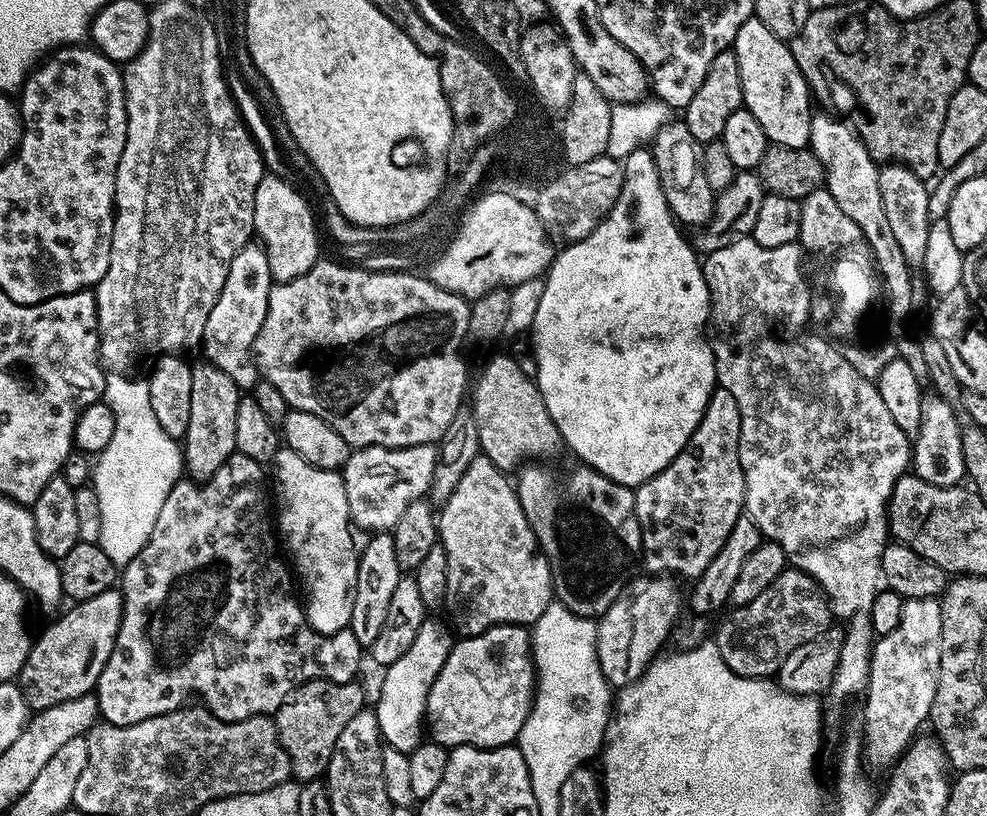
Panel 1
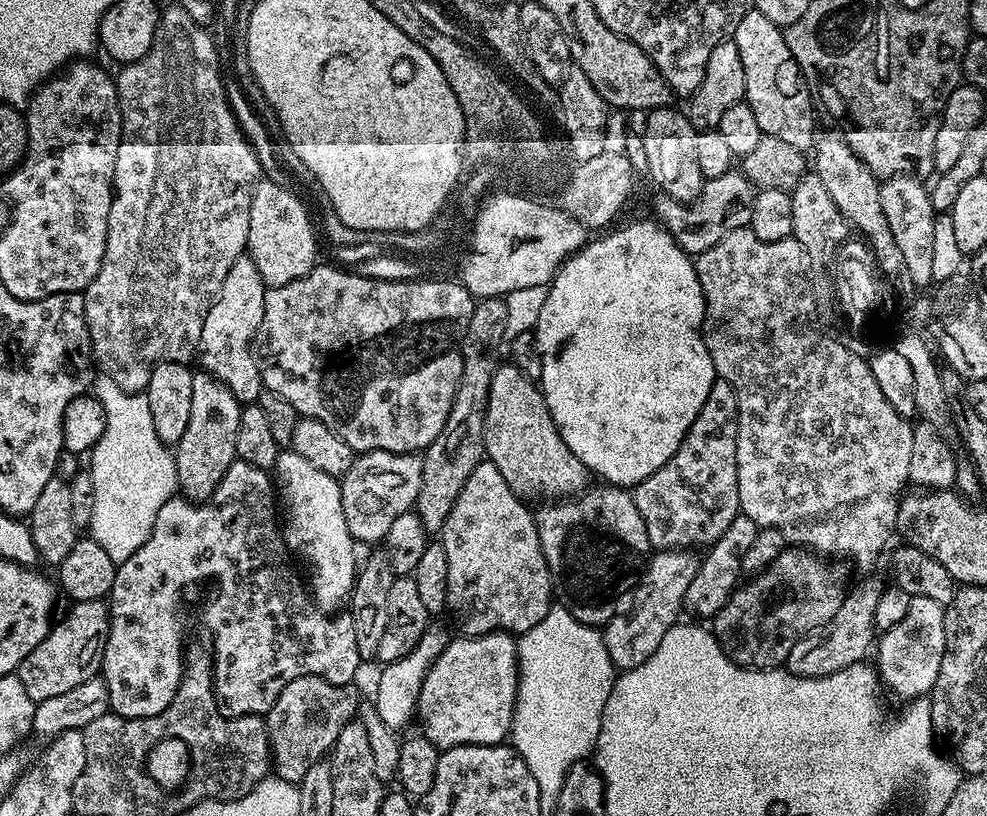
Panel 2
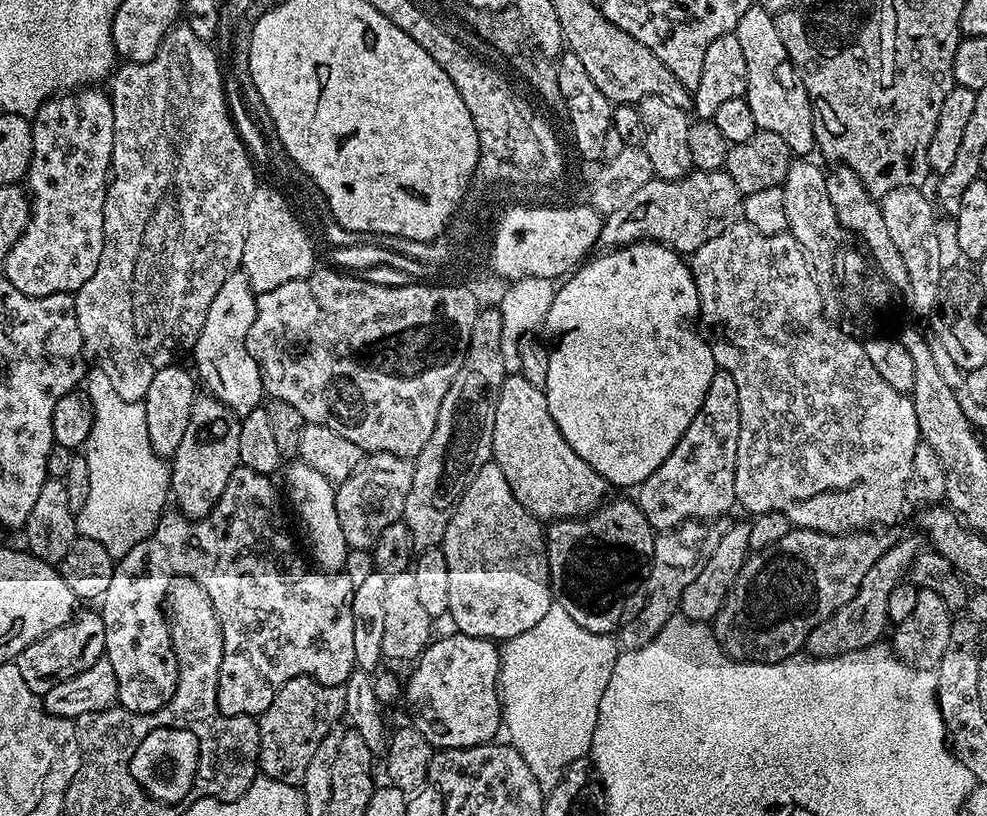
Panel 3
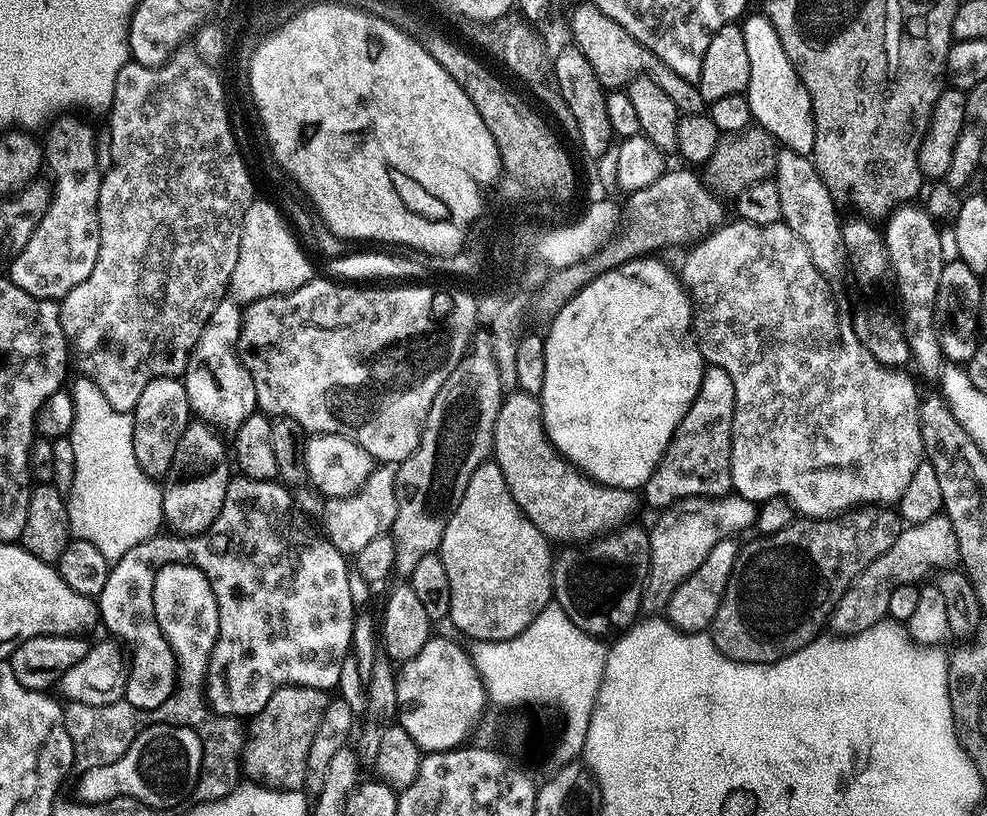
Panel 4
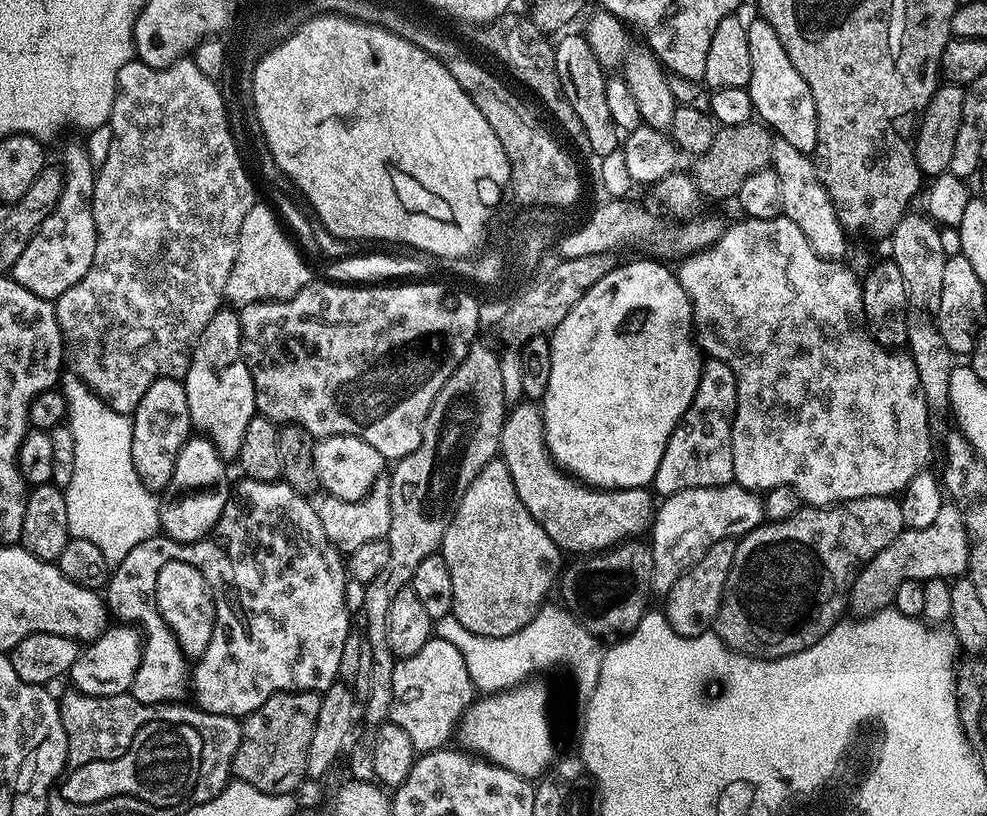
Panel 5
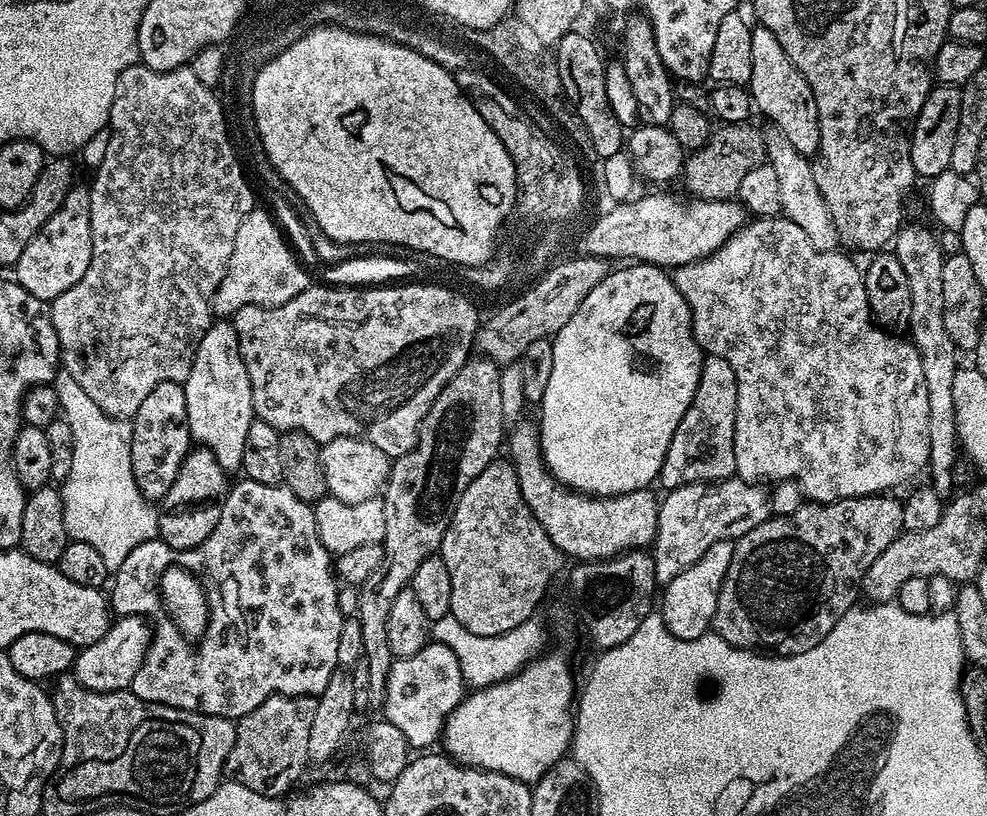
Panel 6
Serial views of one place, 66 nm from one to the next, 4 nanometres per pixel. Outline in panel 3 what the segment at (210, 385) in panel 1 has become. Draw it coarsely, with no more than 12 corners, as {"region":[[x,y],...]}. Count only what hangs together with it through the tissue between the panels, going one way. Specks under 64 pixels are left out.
{"region":[[197,395],[170,458],[180,515],[214,510],[241,467],[241,417]]}

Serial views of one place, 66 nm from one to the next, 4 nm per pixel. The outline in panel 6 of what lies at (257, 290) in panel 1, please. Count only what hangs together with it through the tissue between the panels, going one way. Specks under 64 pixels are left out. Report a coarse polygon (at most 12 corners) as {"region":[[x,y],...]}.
{"region":[[217,319],[183,385],[189,437],[240,468],[254,413],[236,325]]}

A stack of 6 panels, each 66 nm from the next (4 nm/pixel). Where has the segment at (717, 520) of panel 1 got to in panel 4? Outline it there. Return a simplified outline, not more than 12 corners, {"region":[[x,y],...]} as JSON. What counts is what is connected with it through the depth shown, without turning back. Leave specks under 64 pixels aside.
{"region":[[705,367],[642,500],[667,510],[732,486],[734,381]]}

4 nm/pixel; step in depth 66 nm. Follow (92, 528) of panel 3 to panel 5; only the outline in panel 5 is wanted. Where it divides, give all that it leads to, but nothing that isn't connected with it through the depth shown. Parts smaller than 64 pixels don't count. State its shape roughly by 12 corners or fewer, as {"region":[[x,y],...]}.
{"region":[[63,377],[68,534],[115,566],[161,531],[131,419]]}

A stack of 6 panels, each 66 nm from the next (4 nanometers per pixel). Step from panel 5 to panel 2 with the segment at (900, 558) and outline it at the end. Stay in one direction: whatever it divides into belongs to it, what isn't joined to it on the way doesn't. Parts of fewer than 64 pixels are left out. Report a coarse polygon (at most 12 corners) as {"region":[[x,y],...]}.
{"region":[[864,581],[790,650],[797,678],[829,676],[873,651],[885,581]]}

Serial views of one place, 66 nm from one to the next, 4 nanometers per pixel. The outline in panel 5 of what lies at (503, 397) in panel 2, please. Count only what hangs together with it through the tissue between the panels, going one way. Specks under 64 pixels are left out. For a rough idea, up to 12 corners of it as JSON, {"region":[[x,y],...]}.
{"region":[[535,403],[507,409],[498,456],[565,553],[651,525],[647,487],[561,469]]}

